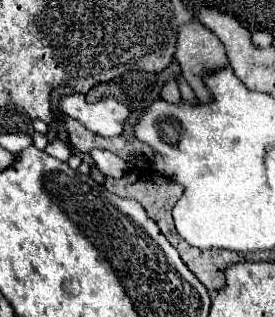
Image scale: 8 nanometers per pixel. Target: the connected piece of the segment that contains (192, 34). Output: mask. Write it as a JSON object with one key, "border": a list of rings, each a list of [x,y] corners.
{"border":[[[190,21],[178,29],[174,59],[178,61],[182,75],[196,97],[200,101],[210,101],[210,93],[202,83],[202,75],[228,65],[226,51],[220,39],[198,21]]]}

